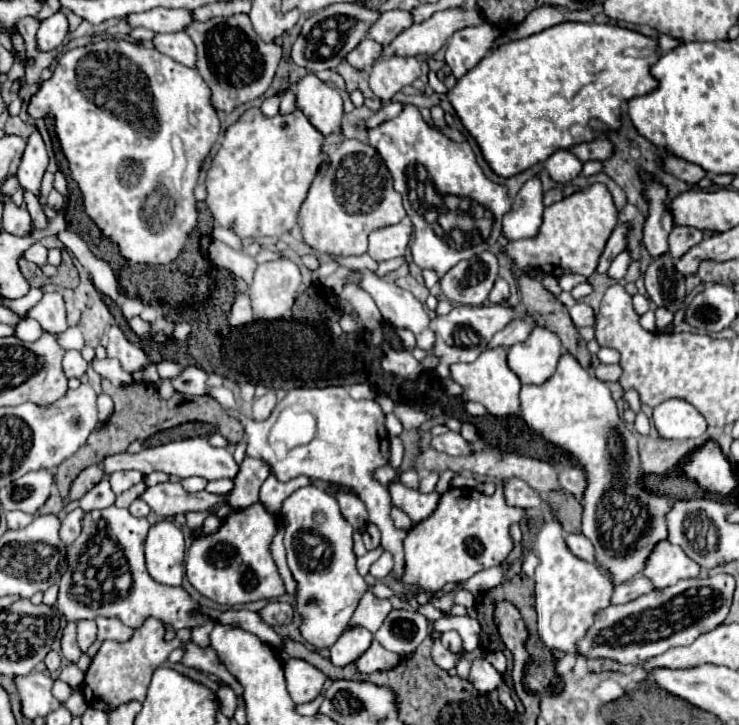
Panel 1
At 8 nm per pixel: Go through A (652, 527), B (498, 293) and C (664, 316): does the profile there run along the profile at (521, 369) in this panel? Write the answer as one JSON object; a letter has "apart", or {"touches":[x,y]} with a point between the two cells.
{"A":{"touches":[547,377]},"B":"apart","C":"apart"}

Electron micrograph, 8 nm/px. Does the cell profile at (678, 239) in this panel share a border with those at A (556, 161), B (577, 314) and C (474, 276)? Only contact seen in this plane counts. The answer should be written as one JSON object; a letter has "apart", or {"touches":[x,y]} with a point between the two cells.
{"A":"apart","B":"apart","C":"apart"}

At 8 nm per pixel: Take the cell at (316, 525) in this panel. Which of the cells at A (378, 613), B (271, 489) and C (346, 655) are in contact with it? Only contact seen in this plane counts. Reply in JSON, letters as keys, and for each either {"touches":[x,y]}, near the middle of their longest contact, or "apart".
{"A":{"touches":[360,600]},"B":{"touches":[290,494]},"C":{"touches":[337,637]}}

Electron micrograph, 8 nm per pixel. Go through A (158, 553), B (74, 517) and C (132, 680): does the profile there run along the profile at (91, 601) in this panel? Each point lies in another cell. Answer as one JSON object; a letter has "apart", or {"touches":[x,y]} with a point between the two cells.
{"A":{"touches":[146,566]},"B":{"touches":[79,531]},"C":{"touches":[146,618]}}

